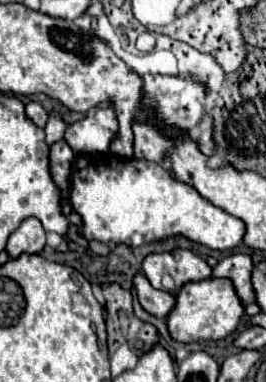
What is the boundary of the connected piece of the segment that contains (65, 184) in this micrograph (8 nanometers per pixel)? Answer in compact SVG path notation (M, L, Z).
M64 139L50 147L50 173L52 173L52 179L54 179L54 183L58 185L58 189L62 193L62 211L64 211L64 215L72 213L70 181L68 181L72 161L74 161L74 153L64 143Z

